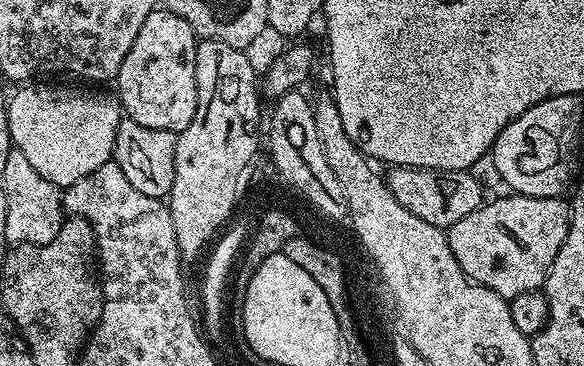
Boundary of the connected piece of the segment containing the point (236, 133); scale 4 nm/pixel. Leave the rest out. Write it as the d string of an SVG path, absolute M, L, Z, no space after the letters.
M211 39L201 40L196 49L196 117L192 117L192 125L188 125L188 129L177 132L176 173L168 196L178 252L186 261L196 258L202 250L205 252L211 240L227 226L226 218L233 213L234 206L240 203L235 188L239 172L248 171L258 151L260 129L255 122L255 106L260 102L260 79L257 74L254 76L254 67L246 55L249 54L243 48L224 45L224 41Z

